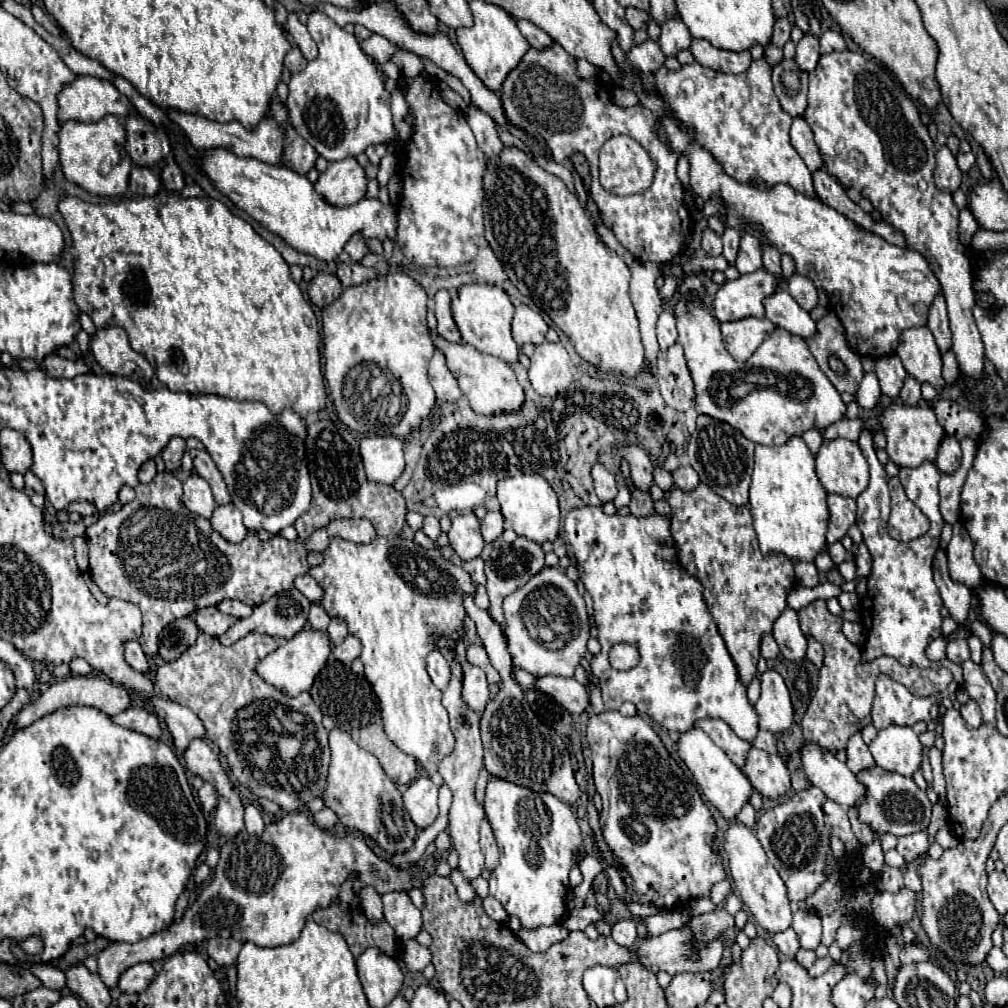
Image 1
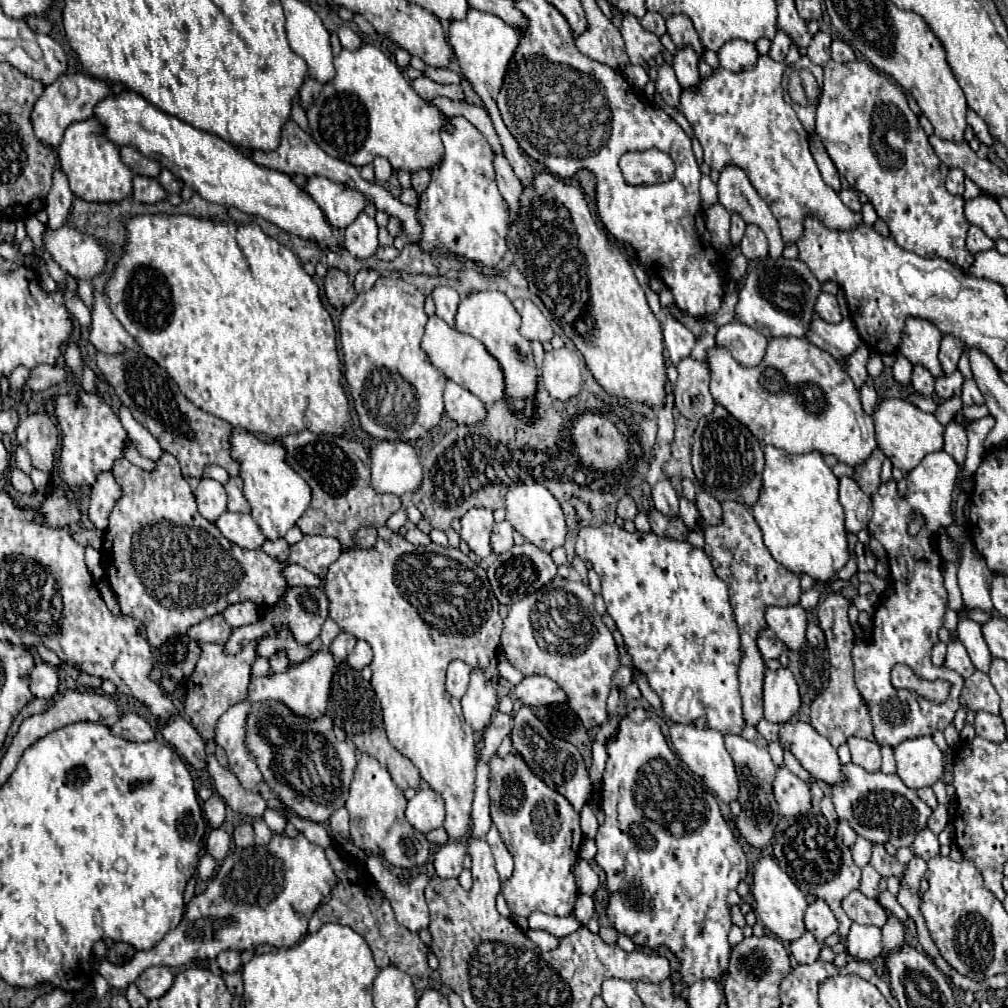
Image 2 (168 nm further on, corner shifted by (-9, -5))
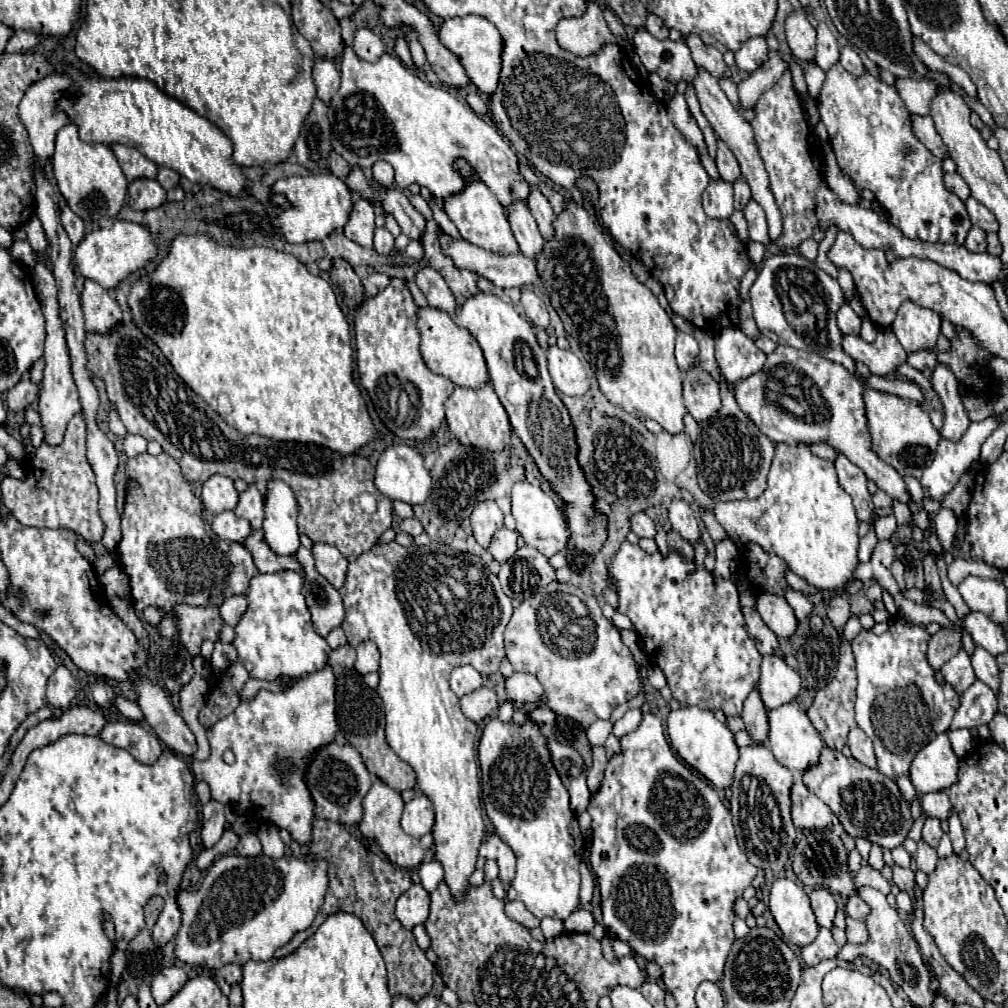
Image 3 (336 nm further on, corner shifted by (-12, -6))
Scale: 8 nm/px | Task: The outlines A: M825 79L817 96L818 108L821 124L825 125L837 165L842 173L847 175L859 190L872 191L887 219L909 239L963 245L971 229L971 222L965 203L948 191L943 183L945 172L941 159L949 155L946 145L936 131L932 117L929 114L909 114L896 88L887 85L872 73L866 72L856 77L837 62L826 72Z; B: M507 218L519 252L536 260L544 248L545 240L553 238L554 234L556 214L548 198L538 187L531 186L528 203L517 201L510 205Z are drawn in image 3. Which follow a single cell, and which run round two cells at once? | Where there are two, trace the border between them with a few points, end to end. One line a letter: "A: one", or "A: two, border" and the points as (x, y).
A: two, border (911, 114), (911, 131), (940, 160)
B: two, border (527, 204), (526, 206), (544, 240)

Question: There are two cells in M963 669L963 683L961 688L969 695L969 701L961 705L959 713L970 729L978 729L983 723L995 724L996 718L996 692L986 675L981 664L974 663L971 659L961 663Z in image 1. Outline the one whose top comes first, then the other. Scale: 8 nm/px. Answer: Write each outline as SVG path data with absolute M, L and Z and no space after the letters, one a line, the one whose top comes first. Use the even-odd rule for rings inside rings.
M971 659L961 663L963 669L963 683L961 688L969 695L969 700L976 701L980 707L982 720L985 723L995 724L996 718L996 692L986 675L981 664L974 663Z
M969 700L965 705L961 705L959 713L962 714L962 718L966 723L966 726L970 729L978 729L985 721L982 720L982 714L978 703L973 700Z

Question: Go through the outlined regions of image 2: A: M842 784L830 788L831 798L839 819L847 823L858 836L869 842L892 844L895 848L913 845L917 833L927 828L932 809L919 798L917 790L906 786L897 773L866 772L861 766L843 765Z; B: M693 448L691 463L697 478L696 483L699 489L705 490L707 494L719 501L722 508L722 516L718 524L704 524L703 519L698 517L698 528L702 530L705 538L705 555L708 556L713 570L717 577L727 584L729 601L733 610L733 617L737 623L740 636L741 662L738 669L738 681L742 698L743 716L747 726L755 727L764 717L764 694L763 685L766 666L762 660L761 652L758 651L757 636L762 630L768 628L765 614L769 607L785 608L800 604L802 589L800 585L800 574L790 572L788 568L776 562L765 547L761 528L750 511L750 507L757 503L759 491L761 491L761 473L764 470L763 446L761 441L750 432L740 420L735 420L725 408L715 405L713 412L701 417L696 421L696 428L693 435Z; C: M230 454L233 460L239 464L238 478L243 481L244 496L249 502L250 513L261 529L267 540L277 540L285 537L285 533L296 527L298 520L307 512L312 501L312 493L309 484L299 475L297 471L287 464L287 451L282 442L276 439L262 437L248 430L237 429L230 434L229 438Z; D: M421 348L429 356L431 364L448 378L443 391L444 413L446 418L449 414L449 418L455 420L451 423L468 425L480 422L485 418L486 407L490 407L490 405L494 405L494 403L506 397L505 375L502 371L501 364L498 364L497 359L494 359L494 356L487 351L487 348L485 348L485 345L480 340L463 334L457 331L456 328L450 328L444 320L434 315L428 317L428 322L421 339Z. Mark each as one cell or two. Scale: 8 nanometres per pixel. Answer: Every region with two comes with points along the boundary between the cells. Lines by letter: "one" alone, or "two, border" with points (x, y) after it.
A: one
B: two, border (719, 502), (734, 500), (744, 503), (749, 507)
C: one
D: two, border (448, 379), (466, 387), (486, 406)

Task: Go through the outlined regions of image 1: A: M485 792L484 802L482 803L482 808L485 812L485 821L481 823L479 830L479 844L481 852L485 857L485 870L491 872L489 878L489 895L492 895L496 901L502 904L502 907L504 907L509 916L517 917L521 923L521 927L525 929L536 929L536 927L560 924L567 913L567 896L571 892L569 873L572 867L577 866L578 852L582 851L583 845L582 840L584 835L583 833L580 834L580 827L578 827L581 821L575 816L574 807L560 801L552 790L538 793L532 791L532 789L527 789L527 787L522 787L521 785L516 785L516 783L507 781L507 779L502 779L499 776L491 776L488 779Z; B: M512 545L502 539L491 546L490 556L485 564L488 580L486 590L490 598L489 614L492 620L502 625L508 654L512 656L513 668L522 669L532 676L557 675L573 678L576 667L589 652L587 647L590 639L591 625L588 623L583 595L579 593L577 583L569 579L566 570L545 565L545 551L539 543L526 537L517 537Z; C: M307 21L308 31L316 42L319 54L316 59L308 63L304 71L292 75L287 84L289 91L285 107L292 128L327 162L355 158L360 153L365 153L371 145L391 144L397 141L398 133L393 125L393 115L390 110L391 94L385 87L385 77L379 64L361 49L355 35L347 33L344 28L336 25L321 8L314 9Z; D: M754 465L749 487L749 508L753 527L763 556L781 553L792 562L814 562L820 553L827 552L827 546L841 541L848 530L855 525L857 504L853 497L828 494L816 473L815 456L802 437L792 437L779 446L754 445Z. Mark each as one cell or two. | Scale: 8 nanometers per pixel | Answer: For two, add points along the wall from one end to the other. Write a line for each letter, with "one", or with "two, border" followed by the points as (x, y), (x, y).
A: two, border (485, 820), (491, 826), (491, 831), (498, 847), (498, 863), (491, 872)
B: two, border (546, 566), (503, 599), (501, 602), (504, 622), (502, 625)
C: one
D: two, border (828, 494), (826, 496), (826, 503), (829, 520), (825, 535), (827, 545)

